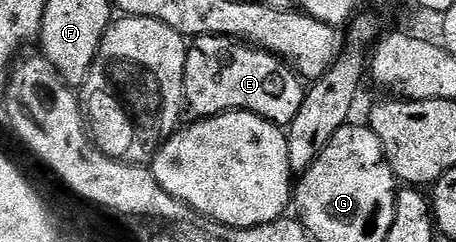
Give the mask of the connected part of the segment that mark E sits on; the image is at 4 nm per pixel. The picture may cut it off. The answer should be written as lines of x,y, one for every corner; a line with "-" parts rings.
213,34
191,39
184,73
184,104
189,119
213,118
228,110
249,110
275,126
287,128
298,116
305,93
300,75
270,52

